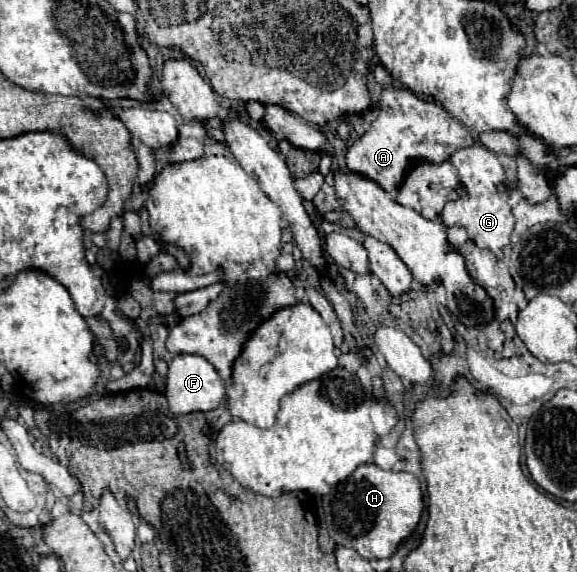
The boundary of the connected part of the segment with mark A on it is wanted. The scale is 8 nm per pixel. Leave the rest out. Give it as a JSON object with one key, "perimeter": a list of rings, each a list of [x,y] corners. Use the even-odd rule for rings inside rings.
{"perimeter":[[[388,87],[380,95],[380,113],[376,121],[372,121],[370,129],[348,147],[346,171],[364,175],[394,195],[402,175],[406,173],[406,165],[410,167],[416,159],[426,159],[430,163],[446,161],[460,145],[460,133],[464,133],[462,127],[464,125],[450,117],[440,103],[420,99],[408,89]],[[424,141],[426,147],[420,147]]]}

